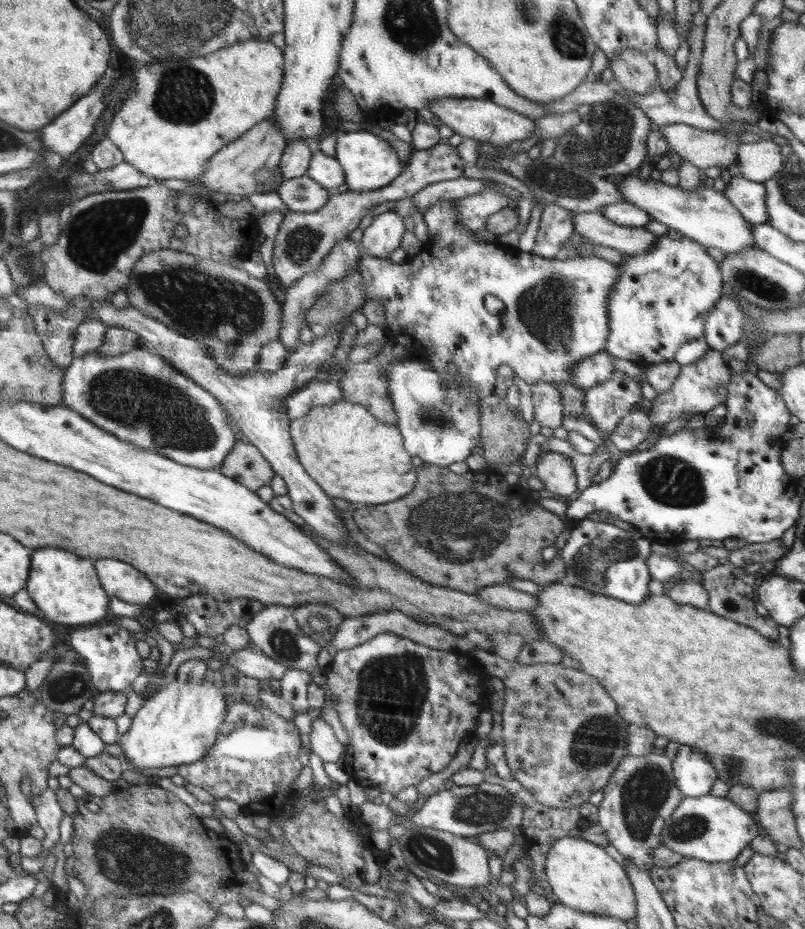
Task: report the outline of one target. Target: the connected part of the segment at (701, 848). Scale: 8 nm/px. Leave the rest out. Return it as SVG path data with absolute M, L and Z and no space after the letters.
M705 794L699 797L684 797L666 819L661 830L662 845L684 857L706 862L728 862L736 857L758 834L760 828L753 813L742 810L731 800Z

